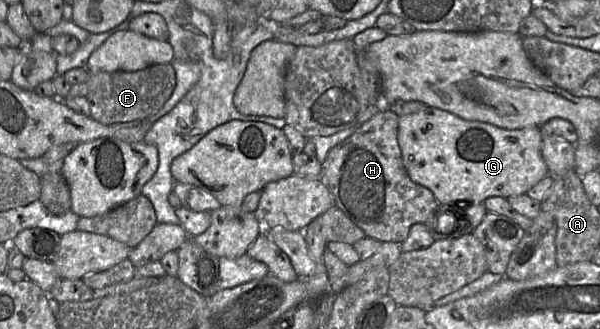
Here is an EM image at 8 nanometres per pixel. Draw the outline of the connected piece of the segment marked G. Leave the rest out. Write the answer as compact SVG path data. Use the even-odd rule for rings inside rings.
M424 107L399 117L398 144L408 176L414 183L432 191L440 207L483 203L487 198L495 196L507 199L526 194L550 174L541 154L542 134L539 127L509 130L486 122L465 120L438 108Z

